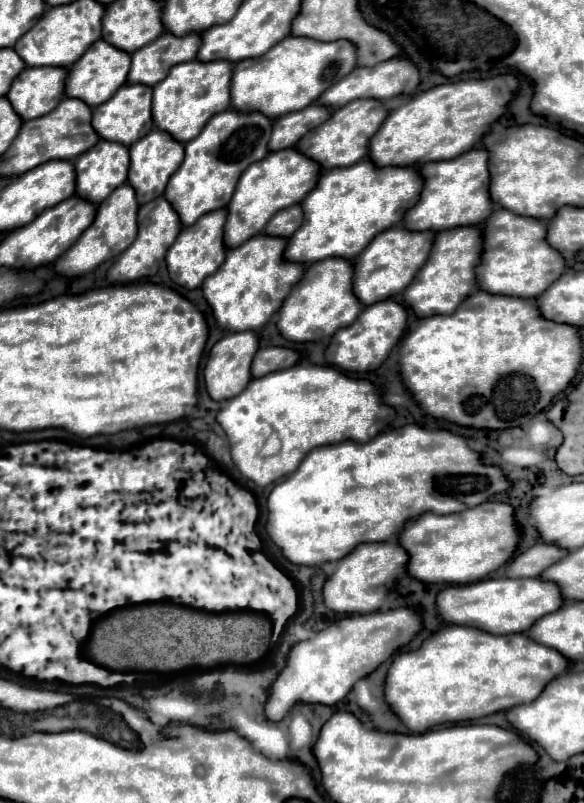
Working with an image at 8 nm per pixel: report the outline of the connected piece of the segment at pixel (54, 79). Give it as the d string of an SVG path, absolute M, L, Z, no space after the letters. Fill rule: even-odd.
M30 66L20 72L6 96L22 120L40 118L64 98L64 78L68 78L68 68Z

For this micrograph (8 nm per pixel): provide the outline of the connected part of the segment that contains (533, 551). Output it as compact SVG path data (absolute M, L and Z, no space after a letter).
M536 544L524 552L520 552L508 566L506 576L510 578L526 578L526 576L540 576L548 566L560 562L568 556L568 550L556 544Z

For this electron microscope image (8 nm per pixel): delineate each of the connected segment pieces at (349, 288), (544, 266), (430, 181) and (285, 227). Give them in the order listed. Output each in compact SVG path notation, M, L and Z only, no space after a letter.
M326 258L324 262L314 262L306 268L302 280L292 288L288 298L284 300L284 306L280 308L278 328L284 338L292 342L318 342L324 336L332 336L340 326L348 326L348 322L354 322L358 314L362 312L362 302L354 294L354 262L348 258Z
M496 208L484 222L484 254L476 268L478 284L492 294L508 294L520 298L538 298L568 270L564 256L546 240L548 226L538 218L518 216L510 210Z
M472 148L452 160L428 162L420 166L422 176L426 178L422 196L418 204L408 210L402 226L408 230L448 230L456 226L474 226L482 224L484 218L492 214L490 198L490 172L488 172L488 150Z
M296 204L296 206L290 206L290 208L280 210L280 212L268 222L268 226L264 228L264 232L270 234L270 236L290 238L290 236L300 228L300 222L302 222L302 220L304 220L302 206Z

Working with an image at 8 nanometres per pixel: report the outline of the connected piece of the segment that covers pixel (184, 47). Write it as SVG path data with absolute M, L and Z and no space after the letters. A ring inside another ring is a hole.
M164 32L160 38L132 54L128 82L156 86L156 82L160 82L160 78L164 78L164 74L168 74L172 66L194 60L196 50L200 50L198 32L184 36Z

